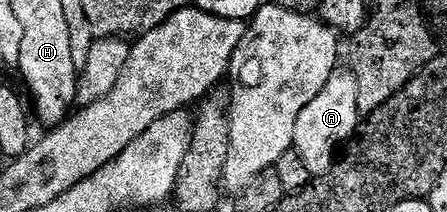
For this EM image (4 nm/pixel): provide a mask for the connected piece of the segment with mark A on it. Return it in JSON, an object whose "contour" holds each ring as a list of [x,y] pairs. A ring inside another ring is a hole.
{"contour":[[[337,70],[330,82],[322,86],[318,98],[298,114],[298,126],[294,126],[294,150],[306,162],[313,178],[325,176],[337,159],[336,147],[347,145],[356,135],[362,123],[362,113],[358,110],[358,86],[351,71]]]}

